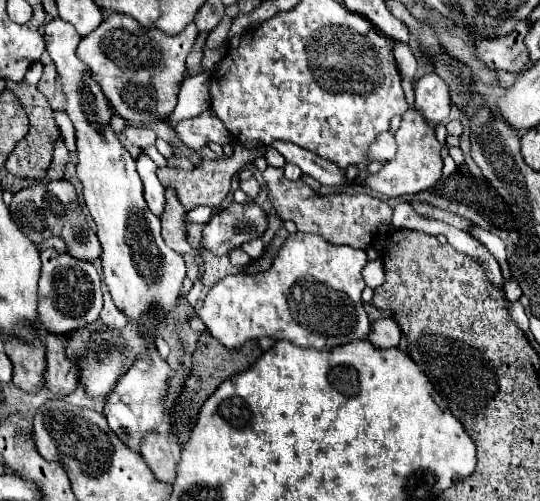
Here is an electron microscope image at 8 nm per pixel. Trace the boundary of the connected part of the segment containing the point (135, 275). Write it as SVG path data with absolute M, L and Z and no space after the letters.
M60 18L50 20L44 28L46 52L50 54L50 58L56 66L56 72L62 78L62 88L66 94L64 112L68 114L68 118L76 130L76 148L78 148L76 174L78 174L78 180L82 182L84 204L96 224L96 236L102 244L100 262L102 262L104 282L112 294L112 300L128 318L140 320L144 314L148 314L148 310L154 302L162 304L162 308L166 312L172 312L178 306L178 290L186 276L184 258L182 258L182 254L168 248L160 234L160 218L150 212L150 208L144 200L144 188L142 188L142 180L136 172L136 160L130 156L130 152L126 152L124 144L120 142L120 136L110 126L110 118L114 116L112 106L110 106L108 98L104 96L102 88L98 86L98 82L92 78L90 68L76 56L76 48L78 48L80 40L82 40L82 36L74 30L74 26L70 26L68 22L64 22Z

